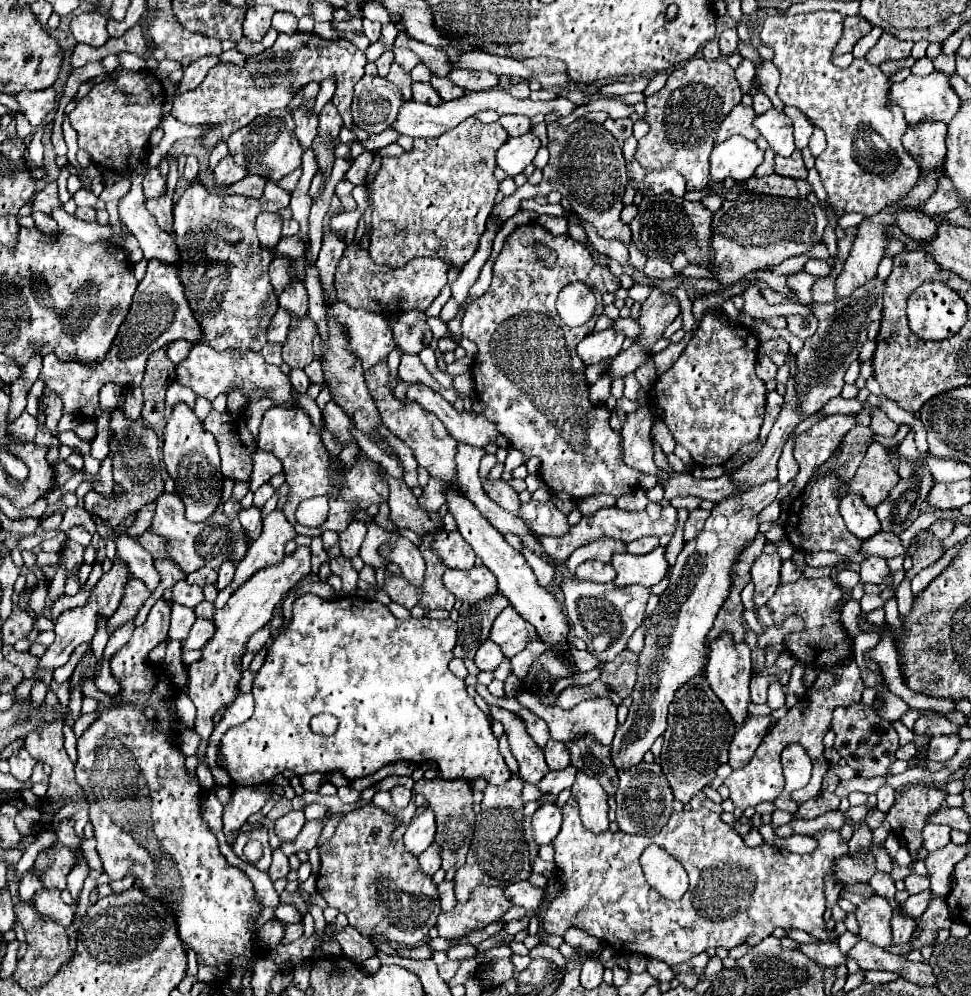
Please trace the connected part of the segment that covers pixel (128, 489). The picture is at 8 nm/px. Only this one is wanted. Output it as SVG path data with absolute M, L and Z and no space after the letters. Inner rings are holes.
M115 408L109 416L109 426L111 426L111 450L109 458L113 460L113 480L123 488L121 494L113 492L111 498L106 498L101 494L90 491L85 497L85 509L90 513L99 514L101 518L109 520L113 528L117 528L121 522L127 520L129 514L139 510L143 504L149 504L157 498L157 494L163 492L163 478L159 472L159 440L155 430L141 426L141 418L135 422L129 420L123 412L123 408Z

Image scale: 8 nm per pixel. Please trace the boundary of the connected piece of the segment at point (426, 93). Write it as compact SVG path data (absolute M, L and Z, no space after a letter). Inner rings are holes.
M413 82L413 100L431 104L431 106L437 106L443 102L441 96L437 94L437 90L433 90L433 86L429 82Z

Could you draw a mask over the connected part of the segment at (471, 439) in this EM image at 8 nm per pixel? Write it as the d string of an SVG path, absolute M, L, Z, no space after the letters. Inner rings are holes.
M411 386L407 390L407 396L425 406L425 410L437 414L449 434L453 434L453 438L459 442L485 448L487 444L493 444L499 434L497 426L485 420L485 414L473 410L455 410L441 394L437 394L429 386Z

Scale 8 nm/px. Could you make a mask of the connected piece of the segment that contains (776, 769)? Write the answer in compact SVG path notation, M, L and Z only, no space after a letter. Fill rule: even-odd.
M845 658L843 664L835 664L831 668L831 674L835 674L835 684L827 686L827 688L815 688L811 686L807 692L805 692L805 698L799 700L789 712L785 718L777 720L771 730L765 734L763 742L759 744L759 748L755 750L753 758L749 760L749 764L745 764L743 768L735 768L731 772L729 778L725 778L725 786L729 788L731 792L731 802L739 808L739 810L747 810L747 806L757 806L761 802L775 802L775 798L781 796L783 792L783 770L781 770L781 752L787 744L791 742L797 742L801 744L811 762L813 762L813 774L811 774L811 780L805 788L797 790L791 794L791 800L795 800L797 804L803 804L811 798L817 798L821 794L821 780L825 776L825 772L829 770L829 762L825 760L823 756L823 736L827 734L829 726L831 726L831 714L837 706L847 706L851 702L861 702L861 692L865 688L863 680L861 680L861 670L855 662L855 658ZM853 696L853 700L849 700Z

